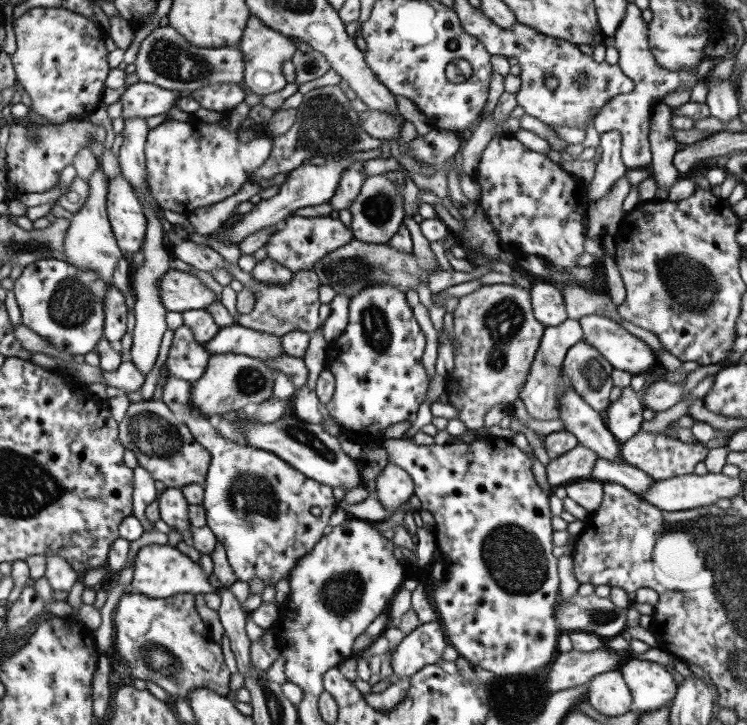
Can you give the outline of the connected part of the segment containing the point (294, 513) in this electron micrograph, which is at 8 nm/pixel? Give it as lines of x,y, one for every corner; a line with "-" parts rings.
163,373
163,387
160,401
168,410
181,420
189,430
192,438
210,455
210,464
203,487
202,506
204,508
206,526
213,533
216,543
225,550
227,562
237,580
249,582
251,578
259,578
264,585
275,584
281,578
286,578
291,568
313,548
322,537
328,518
338,506
329,485
318,483
306,478
301,472
294,470
279,457
250,446
239,446
235,442
222,438
208,418
192,406
188,391
191,384
179,380
171,374

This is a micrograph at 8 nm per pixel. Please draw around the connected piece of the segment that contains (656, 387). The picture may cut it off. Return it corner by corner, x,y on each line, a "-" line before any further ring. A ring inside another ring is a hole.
660,378
653,381
649,388
645,388
642,394
638,394
638,400
643,408
651,411
665,411
675,405
682,396
683,380
678,380
676,384
671,384

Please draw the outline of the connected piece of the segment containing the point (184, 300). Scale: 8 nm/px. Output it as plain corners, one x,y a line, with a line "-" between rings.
169,269
159,280
159,297
165,309
173,312
205,310
209,302
219,300
201,280
184,271

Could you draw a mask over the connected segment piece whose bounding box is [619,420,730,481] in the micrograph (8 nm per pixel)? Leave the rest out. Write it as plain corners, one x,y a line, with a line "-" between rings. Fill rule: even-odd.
694,420
690,429
694,441
689,443
681,442
677,437
668,436
665,431
653,434
653,432
639,430
629,440
625,440
623,444
620,444
619,457
626,464
645,472
653,481
691,474
698,462
704,462
709,451
707,442
711,442
711,440
717,440
717,442
727,440
730,434
716,430
703,421

